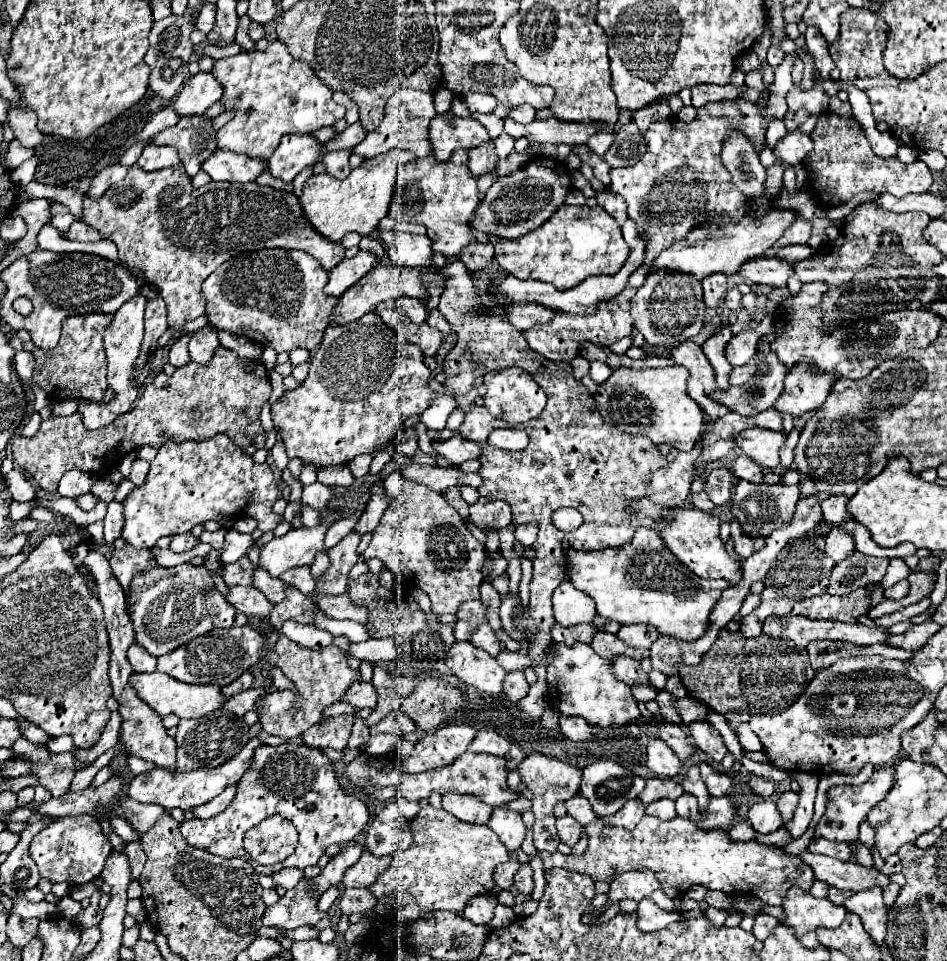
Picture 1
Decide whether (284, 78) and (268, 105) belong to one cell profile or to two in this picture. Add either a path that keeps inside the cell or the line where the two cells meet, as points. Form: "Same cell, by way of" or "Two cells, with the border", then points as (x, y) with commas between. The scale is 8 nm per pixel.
Same cell, by way of (280, 90)

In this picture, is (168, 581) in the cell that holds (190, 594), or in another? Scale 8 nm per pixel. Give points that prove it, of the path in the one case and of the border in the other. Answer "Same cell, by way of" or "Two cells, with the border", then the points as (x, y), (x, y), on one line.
Same cell, by way of (181, 584)

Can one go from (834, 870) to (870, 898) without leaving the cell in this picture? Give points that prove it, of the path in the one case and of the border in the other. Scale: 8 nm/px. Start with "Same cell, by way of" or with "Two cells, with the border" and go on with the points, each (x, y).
Two cells, with the border (852, 893), (858, 893), (860, 890), (870, 889), (871, 887), (881, 887), (881, 889), (883, 890), (883, 897), (886, 903), (886, 908), (889, 909)

